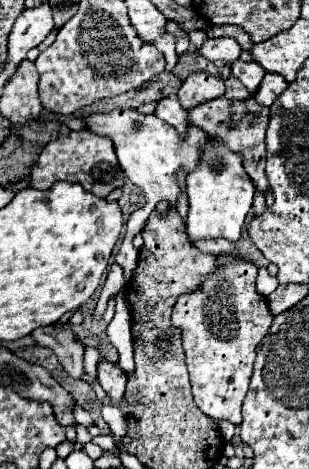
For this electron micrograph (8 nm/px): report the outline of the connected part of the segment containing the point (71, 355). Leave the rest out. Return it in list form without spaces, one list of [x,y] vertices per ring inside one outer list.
[[[47,325],[47,327],[37,327],[31,337],[43,345],[55,351],[59,363],[63,369],[73,377],[73,379],[83,379],[85,369],[83,369],[83,351],[85,345],[79,341],[79,337],[63,327]]]

